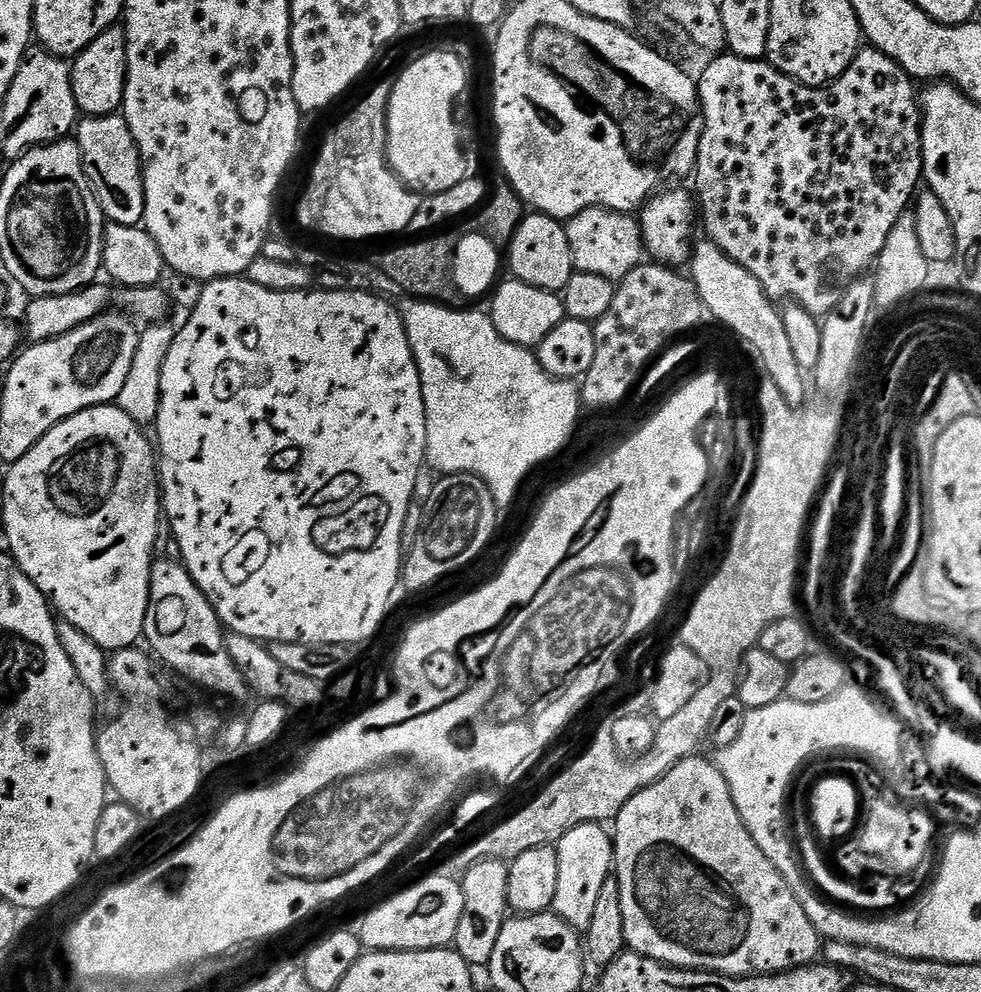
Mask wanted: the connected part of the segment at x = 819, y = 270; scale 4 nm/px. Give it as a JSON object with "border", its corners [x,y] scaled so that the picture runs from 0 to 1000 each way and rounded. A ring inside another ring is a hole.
{"border":[[[888,46],[878,47],[864,70],[853,81],[839,87],[813,85],[779,60],[761,60],[755,56],[731,54],[722,61],[724,63],[719,67],[718,74],[712,77],[718,130],[712,143],[707,174],[707,198],[712,203],[716,230],[718,226],[719,232],[722,233],[719,234],[721,241],[730,246],[732,252],[742,257],[752,268],[759,269],[779,290],[780,297],[788,303],[803,301],[803,304],[820,310],[827,319],[839,321],[850,313],[870,282],[878,281],[890,269],[897,258],[899,248],[903,246],[903,240],[907,238],[907,232],[911,230],[911,224],[923,217],[939,189],[942,160],[938,142],[940,118],[935,86],[930,78],[919,71],[919,67],[912,65],[902,52],[896,52]]]}

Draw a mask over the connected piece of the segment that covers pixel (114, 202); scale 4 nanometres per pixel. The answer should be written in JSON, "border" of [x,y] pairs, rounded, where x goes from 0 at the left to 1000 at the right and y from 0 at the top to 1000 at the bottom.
{"border":[[[125,116],[86,117],[75,130],[75,140],[84,155],[86,173],[94,184],[94,195],[107,219],[124,228],[142,227],[147,220],[147,168],[143,166],[137,135],[133,135]]]}

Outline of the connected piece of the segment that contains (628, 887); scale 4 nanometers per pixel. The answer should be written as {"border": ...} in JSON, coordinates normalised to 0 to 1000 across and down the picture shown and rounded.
{"border":[[[710,760],[688,770],[674,786],[653,794],[650,800],[646,800],[646,804],[642,804],[642,808],[638,808],[638,813],[634,813],[634,817],[628,822],[626,828],[626,834],[628,834],[628,839],[626,835],[626,882],[632,894],[632,912],[634,913],[637,953],[643,959],[649,960],[650,963],[661,964],[664,968],[671,969],[672,972],[680,972],[682,976],[703,976],[707,980],[730,980],[733,984],[784,984],[790,980],[803,980],[807,976],[817,976],[823,972],[833,971],[834,965],[838,960],[838,945],[832,940],[830,933],[827,932],[826,926],[822,923],[821,918],[818,917],[818,913],[813,911],[813,905],[806,899],[805,893],[799,888],[797,881],[790,875],[789,870],[785,869],[785,866],[777,861],[772,849],[769,849],[765,838],[757,831],[757,827],[748,813],[748,804],[744,800],[744,792],[740,788],[740,784],[730,775],[729,769],[725,765],[717,766],[716,763],[717,761]]]}

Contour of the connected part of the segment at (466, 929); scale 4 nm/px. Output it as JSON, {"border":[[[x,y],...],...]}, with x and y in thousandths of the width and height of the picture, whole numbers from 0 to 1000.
{"border":[[[489,867],[481,871],[470,884],[472,897],[473,920],[471,929],[467,929],[467,938],[463,955],[475,971],[482,974],[495,974],[504,962],[504,954],[508,950],[508,942],[519,922],[518,871],[511,867]]]}

